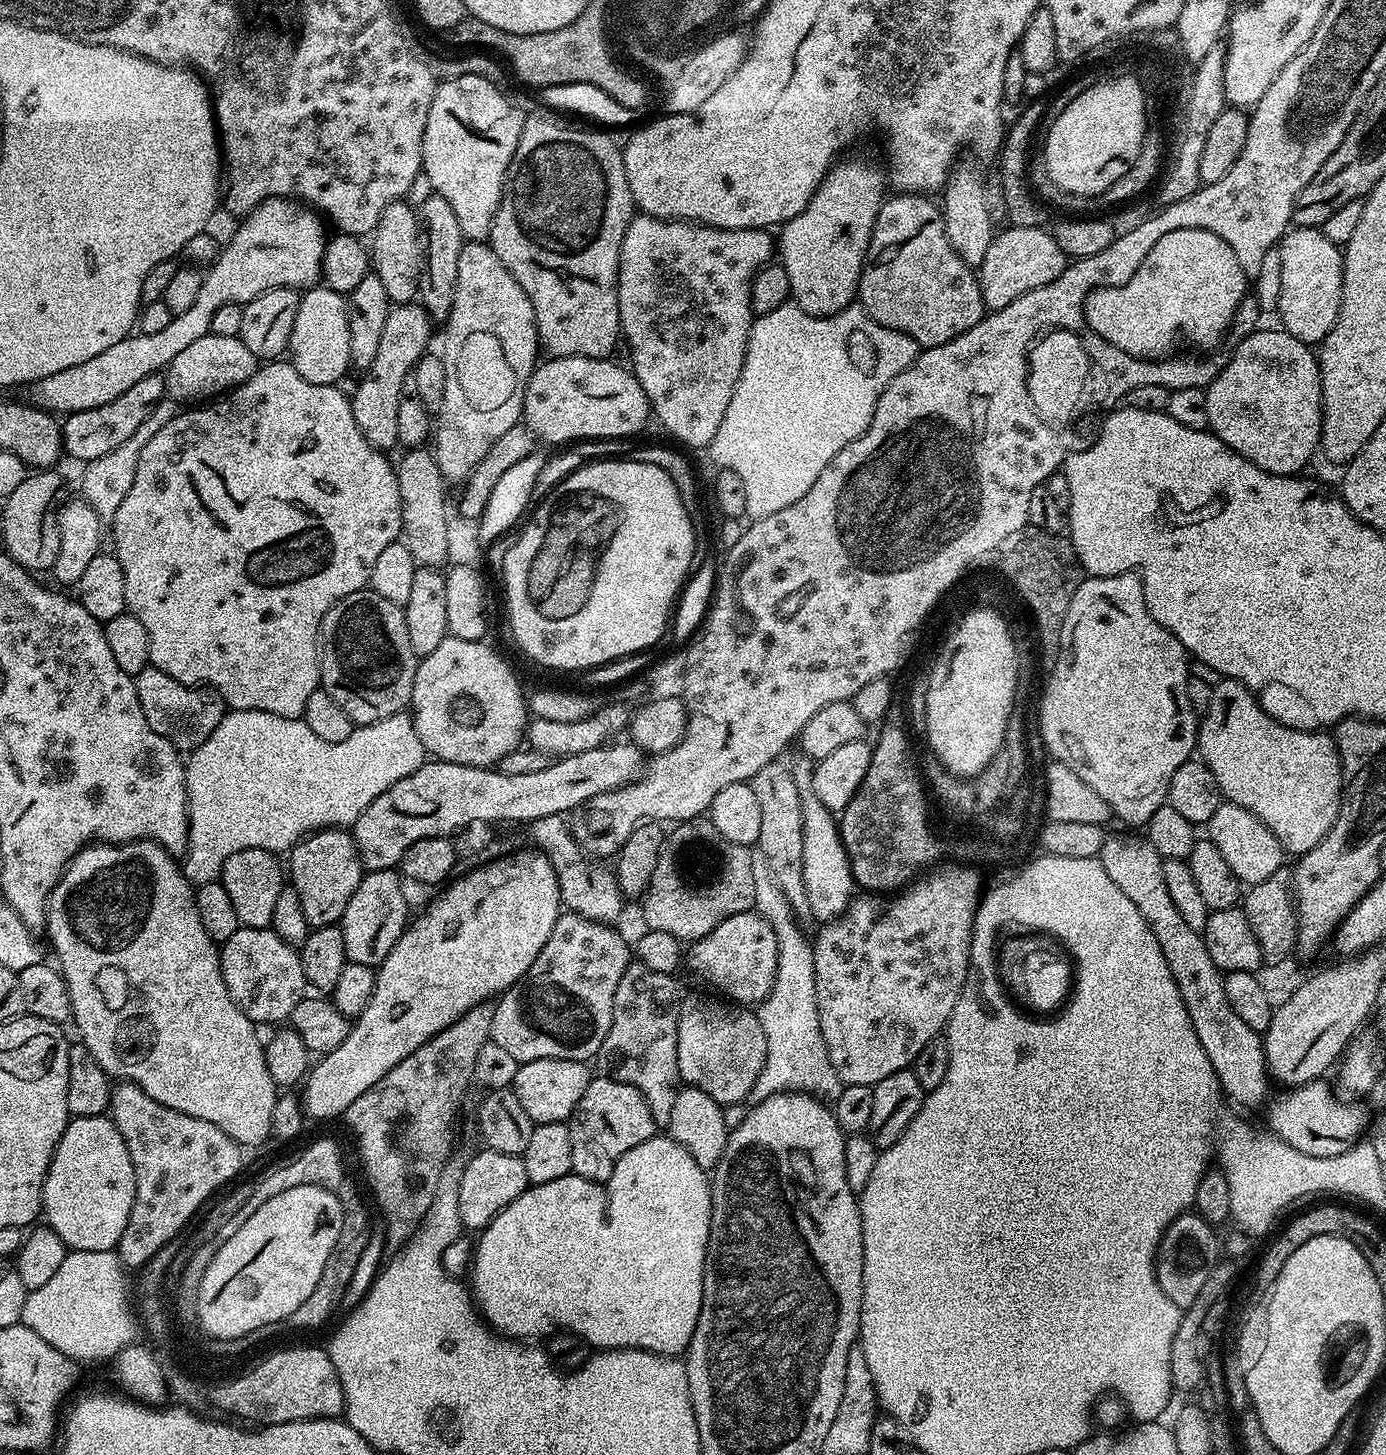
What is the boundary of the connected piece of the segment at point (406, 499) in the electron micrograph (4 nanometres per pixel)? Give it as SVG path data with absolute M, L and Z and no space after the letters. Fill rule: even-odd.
M421 446L407 449L403 454L400 464L398 462L395 469L398 478L398 494L402 502L404 545L410 550L410 554L414 554L419 567L443 569L449 563L447 522L450 509L448 509L448 492L444 489L445 478L433 451Z

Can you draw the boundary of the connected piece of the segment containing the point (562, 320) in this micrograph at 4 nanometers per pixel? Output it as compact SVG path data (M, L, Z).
M529 115L524 121L524 129L520 135L520 141L518 142L518 150L514 154L512 159L512 166L510 169L510 175L506 181L506 187L504 189L504 196L500 200L500 205L494 216L494 222L492 223L492 234L490 237L490 243L494 254L498 254L498 258L502 262L502 266L506 266L506 270L510 270L510 274L514 274L514 280L518 282L518 286L522 286L522 290L526 290L526 298L530 298L530 302L534 306L534 318L536 319L536 335L538 337L538 344L541 349L544 348L548 351L549 357L553 356L585 356L586 358L598 358L603 360L613 355L612 351L616 348L616 339L621 339L622 333L620 330L620 315L618 314L618 290L616 289L616 283L618 282L618 274L620 273L620 251L622 250L622 240L628 229L628 224L632 220L634 215L634 205L632 203L632 195L630 194L630 182L626 178L626 166L624 165L624 153L619 143L615 144L609 134L604 130L596 130L600 132L587 132L584 128L567 128L564 124L555 124L552 120L547 120L544 116L532 116Z

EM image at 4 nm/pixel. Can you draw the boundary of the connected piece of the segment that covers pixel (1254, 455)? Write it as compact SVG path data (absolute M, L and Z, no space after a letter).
M1265 327L1263 330L1251 332L1245 340L1239 341L1235 345L1232 356L1227 357L1223 370L1218 374L1218 378L1214 378L1214 382L1209 384L1206 389L1206 414L1208 415L1208 428L1213 436L1217 436L1222 443L1230 446L1242 458L1246 458L1250 462L1254 462L1254 466L1258 466L1262 470L1266 470L1270 474L1278 474L1279 476L1295 476L1303 473L1304 467L1312 460L1312 455L1317 455L1320 446L1320 431L1322 430L1322 422L1324 421L1324 409L1321 408L1322 390L1320 389L1320 362L1317 353L1313 351L1309 345L1302 343L1298 338L1294 338L1290 333L1283 330L1277 330Z

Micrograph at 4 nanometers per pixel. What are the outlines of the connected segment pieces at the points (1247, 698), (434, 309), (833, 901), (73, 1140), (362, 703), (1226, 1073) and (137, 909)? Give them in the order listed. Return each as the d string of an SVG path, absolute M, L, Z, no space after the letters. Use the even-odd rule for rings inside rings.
M1224 678L1219 683L1214 687L1209 710L1202 715L1202 719L1198 724L1199 759L1203 760L1210 770L1210 774L1214 774L1214 778L1220 787L1220 795L1227 803L1237 804L1246 810L1250 810L1250 814L1254 814L1254 818L1261 820L1270 830L1270 834L1274 834L1274 838L1278 838L1278 842L1284 847L1285 853L1292 855L1293 852L1293 857L1296 858L1304 856L1310 850L1314 850L1314 846L1318 846L1318 842L1322 842L1322 838L1326 838L1326 834L1332 829L1334 822L1338 818L1344 779L1340 773L1340 755L1336 749L1335 739L1324 730L1303 732L1302 730L1294 730L1293 728L1282 726L1277 720L1270 718L1270 714L1266 714L1266 710L1262 710L1259 699L1253 695L1247 683L1244 683L1245 685L1239 684L1236 678Z
M428 194L418 204L418 215L422 225L422 235L426 241L424 259L426 261L426 278L420 282L419 303L424 305L433 321L447 321L450 310L454 306L454 290L458 282L458 254L462 254L462 246L466 243L462 234L462 226L458 226L458 218L446 198Z
M807 763L795 765L792 777L800 791L802 802L802 874L806 882L806 898L810 898L811 919L821 925L830 924L848 911L854 899L852 864L840 840L837 817L818 798L812 789L812 768Z
M103 1115L69 1119L44 1179L42 1212L45 1217L48 1215L47 1227L55 1230L69 1249L113 1251L120 1243L122 1230L126 1230L128 1225L135 1193L136 1179L134 1166L130 1162L130 1150L111 1118Z
M365 590L355 592L335 604L324 616L320 626L320 687L346 710L353 725L382 722L394 714L404 712L412 703L412 687L418 657L410 646L410 630L406 630L406 618L401 605L386 602L382 594Z
M1109 835L1098 859L1106 874L1110 874L1110 882L1114 882L1114 886L1118 886L1118 890L1122 890L1122 894L1126 894L1134 906L1138 906L1138 914L1142 914L1154 938L1158 938L1166 966L1170 966L1178 994L1182 994L1182 1002L1190 1014L1194 1034L1198 1034L1198 1042L1202 1042L1202 1050L1206 1050L1206 1058L1210 1058L1210 1066L1214 1066L1220 1091L1233 1105L1258 1107L1267 1098L1270 1085L1261 1033L1250 1030L1250 1026L1246 1026L1246 1022L1234 1014L1230 998L1226 998L1225 973L1214 966L1203 935L1195 932L1174 907L1174 901L1166 891L1166 877L1162 875L1164 857L1154 850L1147 838L1140 837L1139 840L1136 836Z
M131 840L125 844L106 844L93 842L80 853L73 856L68 867L60 876L60 881L48 896L46 910L46 933L52 948L56 951L55 963L64 975L64 981L72 1003L72 1020L80 1031L79 1043L85 1044L94 1054L98 1066L108 1072L109 1077L123 1077L127 1083L136 1084L154 1102L162 1102L170 1110L178 1110L182 1114L190 1114L190 1118L202 1118L202 1122L210 1122L218 1126L228 1137L241 1146L260 1144L269 1139L272 1131L272 1111L278 1095L278 1085L270 1078L270 1070L266 1070L264 1044L258 1033L257 1025L253 1024L240 1007L230 998L226 990L226 982L220 969L220 948L215 940L206 934L206 926L202 926L202 917L196 905L196 888L185 878L183 867L177 857L167 852L154 840Z

